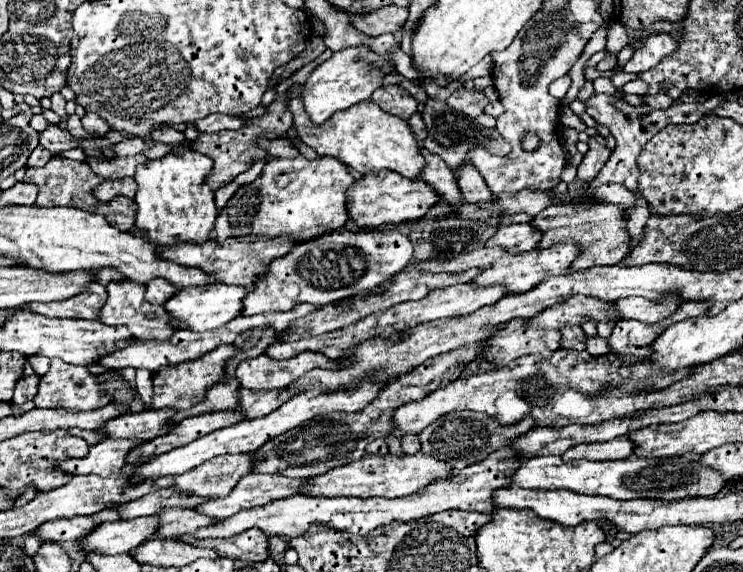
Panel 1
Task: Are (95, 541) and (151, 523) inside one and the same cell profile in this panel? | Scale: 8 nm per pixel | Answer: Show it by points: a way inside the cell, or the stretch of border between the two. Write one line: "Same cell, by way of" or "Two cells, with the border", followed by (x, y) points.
Same cell, by way of (101, 538)

